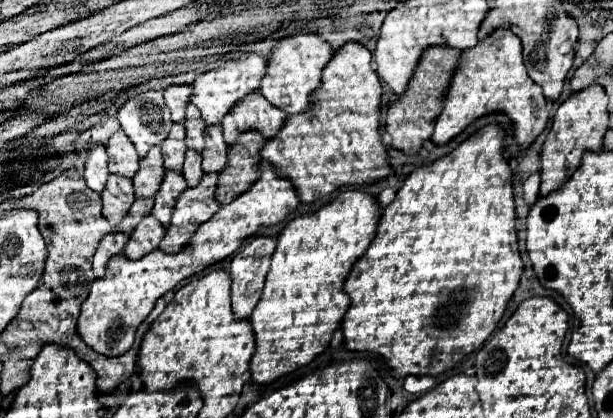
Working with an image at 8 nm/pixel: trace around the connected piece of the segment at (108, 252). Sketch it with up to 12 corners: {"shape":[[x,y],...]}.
{"shape":[[125,233],[103,237],[93,259],[95,275],[105,275],[109,259],[123,253]]}

